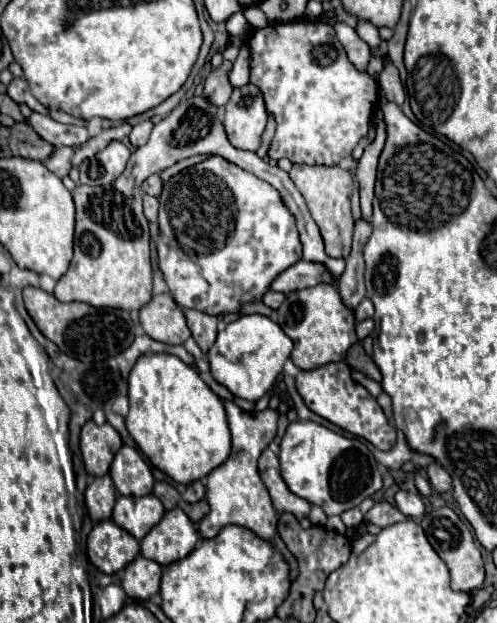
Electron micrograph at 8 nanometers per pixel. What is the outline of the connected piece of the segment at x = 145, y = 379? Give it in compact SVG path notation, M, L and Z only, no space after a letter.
M141 355L137 359L135 367L129 373L129 405L131 409L125 417L129 435L147 455L147 459L177 483L189 485L203 479L215 467L225 463L227 455L231 453L231 431L225 417L223 401L203 383L193 367L185 365L175 355Z

